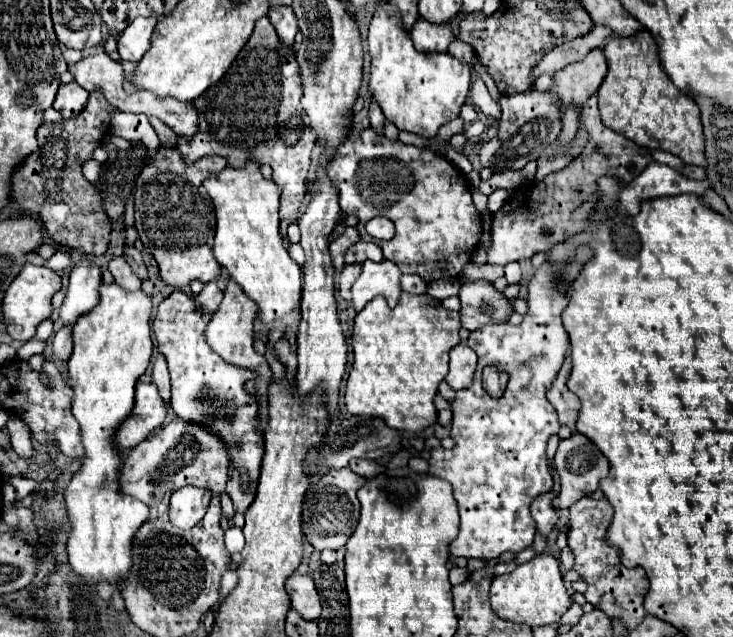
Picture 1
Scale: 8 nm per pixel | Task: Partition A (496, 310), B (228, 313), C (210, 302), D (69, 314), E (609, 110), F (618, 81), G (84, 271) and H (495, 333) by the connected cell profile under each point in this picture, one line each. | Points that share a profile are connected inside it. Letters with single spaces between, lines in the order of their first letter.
A
B
C
D G
E F
H

